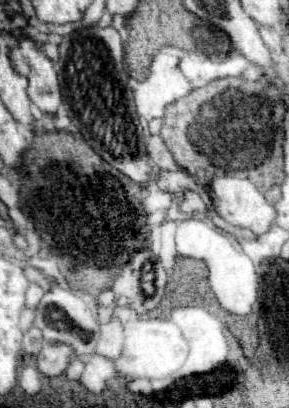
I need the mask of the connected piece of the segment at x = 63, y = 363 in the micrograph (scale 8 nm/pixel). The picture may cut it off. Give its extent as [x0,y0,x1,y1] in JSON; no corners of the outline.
[36,342,74,376]

